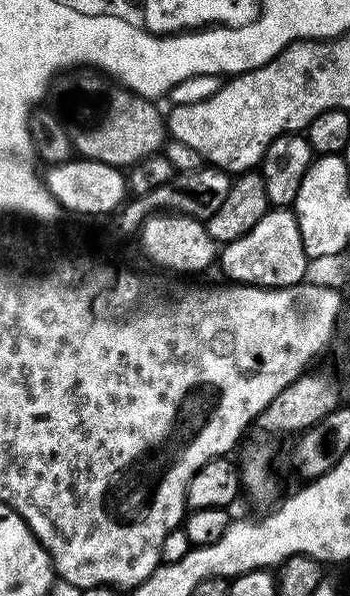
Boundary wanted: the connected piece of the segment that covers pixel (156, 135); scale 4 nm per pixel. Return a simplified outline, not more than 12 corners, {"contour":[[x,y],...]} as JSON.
{"contour":[[76,72],[60,86],[81,159],[131,168],[159,155],[153,99]]}

